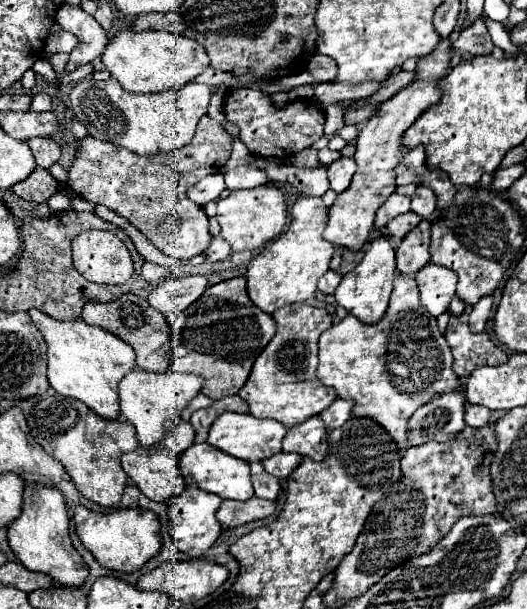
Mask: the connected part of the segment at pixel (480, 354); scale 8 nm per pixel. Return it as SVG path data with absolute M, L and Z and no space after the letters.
M466 313L460 317L450 317L444 337L452 349L454 371L460 379L470 377L476 367L500 365L508 359L508 355L490 339L486 331L470 333Z

